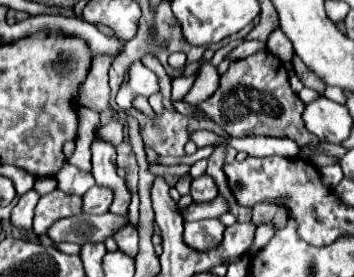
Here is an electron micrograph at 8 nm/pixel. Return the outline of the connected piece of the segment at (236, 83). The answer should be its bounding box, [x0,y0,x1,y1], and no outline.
[192,50,318,148]

